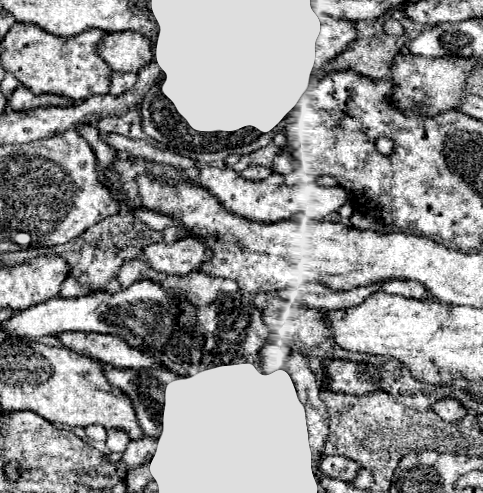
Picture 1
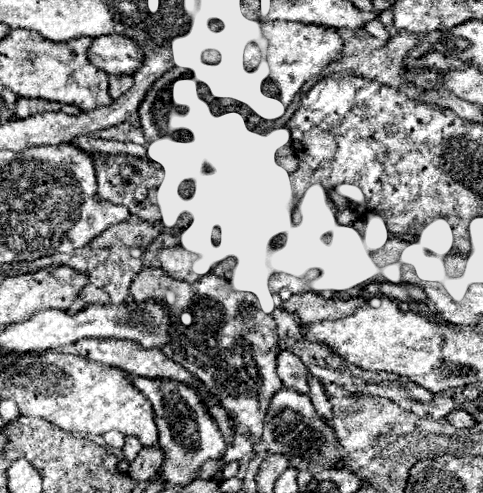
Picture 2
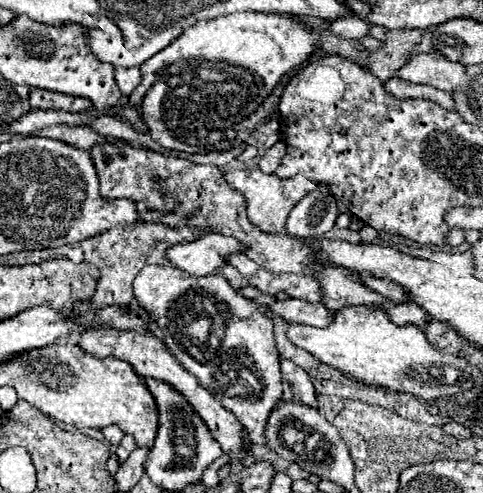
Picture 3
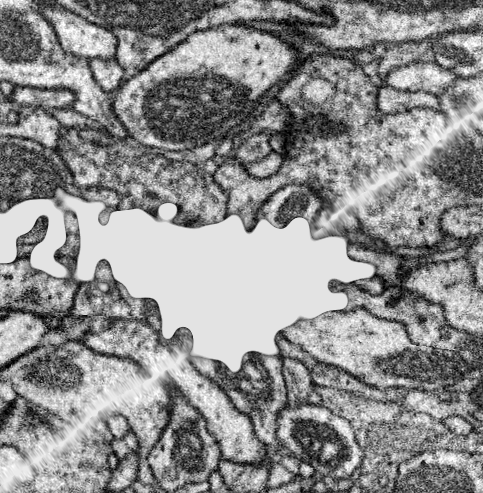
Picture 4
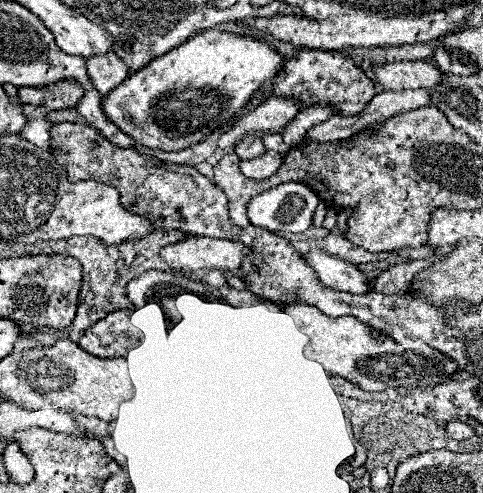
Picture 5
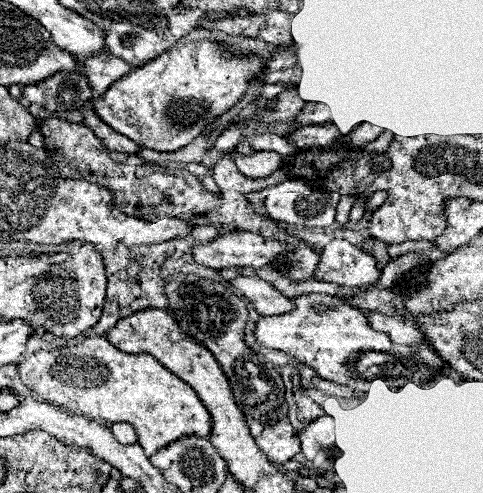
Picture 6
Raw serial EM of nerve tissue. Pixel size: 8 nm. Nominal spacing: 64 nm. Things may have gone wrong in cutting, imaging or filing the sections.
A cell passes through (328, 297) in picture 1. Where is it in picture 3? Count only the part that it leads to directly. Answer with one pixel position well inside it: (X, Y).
(297, 311)

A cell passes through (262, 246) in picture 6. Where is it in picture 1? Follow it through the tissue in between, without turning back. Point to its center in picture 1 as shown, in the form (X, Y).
(182, 258)

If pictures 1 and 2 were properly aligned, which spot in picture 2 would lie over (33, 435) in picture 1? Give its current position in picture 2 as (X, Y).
(48, 443)

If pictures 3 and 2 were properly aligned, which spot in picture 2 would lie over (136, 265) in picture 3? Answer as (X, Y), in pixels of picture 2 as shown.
(134, 270)

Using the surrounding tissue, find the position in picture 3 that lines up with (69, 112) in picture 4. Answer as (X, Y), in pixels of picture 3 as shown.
(91, 116)

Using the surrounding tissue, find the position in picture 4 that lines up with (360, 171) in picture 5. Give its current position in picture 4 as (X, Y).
(361, 172)

